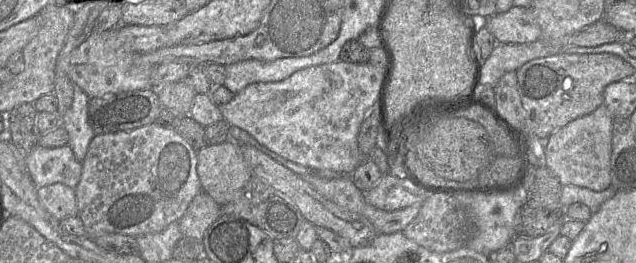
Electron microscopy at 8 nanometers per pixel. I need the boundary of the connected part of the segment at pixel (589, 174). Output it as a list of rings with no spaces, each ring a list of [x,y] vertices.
[[[602,104],[594,112],[579,117],[553,132],[545,147],[545,167],[554,173],[562,185],[574,185],[601,192],[611,185],[610,159],[612,152],[613,117]]]

